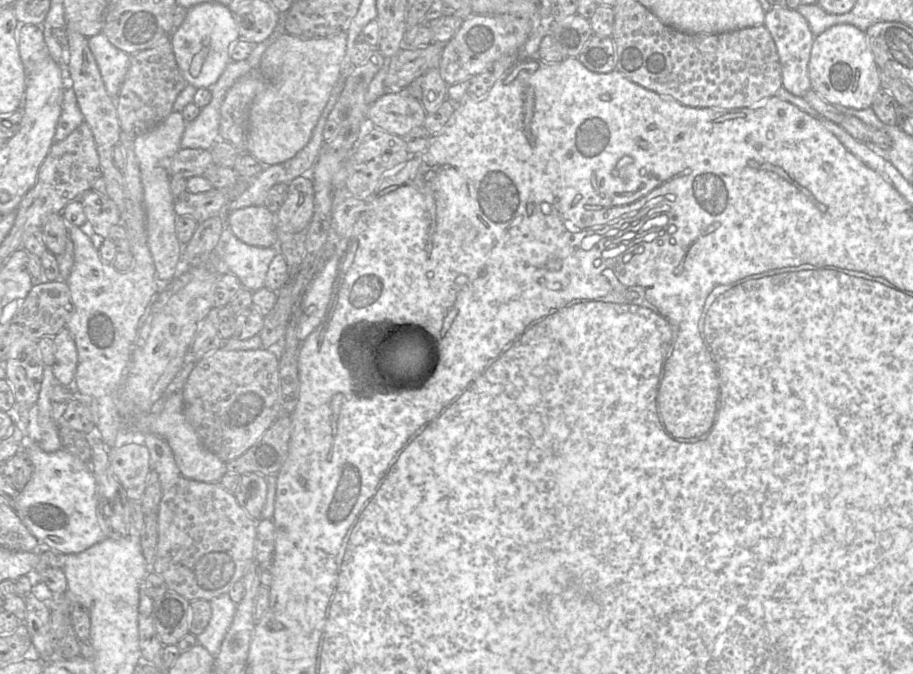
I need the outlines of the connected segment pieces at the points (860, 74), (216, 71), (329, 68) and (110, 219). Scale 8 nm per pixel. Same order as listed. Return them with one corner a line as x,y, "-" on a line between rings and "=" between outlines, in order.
842,23
815,36
809,61
809,78
811,88
831,104
855,109
871,107
881,82
879,67
866,32
852,24
=
204,2
189,8
183,23
171,35
176,61
187,84
197,89
214,85
231,61
231,48
239,38
235,15
227,6
=
282,32
265,50
258,69
267,79
266,88
253,99
247,130
247,150
264,166
292,158
309,142
340,76
341,63
346,55
346,43
346,32
325,38
299,38
=
93,189
80,196
84,213
93,231
102,238
108,238
111,226
121,220
119,210
107,194
101,194

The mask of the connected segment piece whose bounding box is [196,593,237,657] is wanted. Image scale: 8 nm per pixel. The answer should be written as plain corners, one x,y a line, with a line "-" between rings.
224,593
210,601
212,615
205,630
196,636
198,644
216,657
220,651
222,641
234,619
237,604
228,593

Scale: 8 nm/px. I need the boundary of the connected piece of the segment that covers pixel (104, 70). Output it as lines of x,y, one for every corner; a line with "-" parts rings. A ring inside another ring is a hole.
103,32
88,38
88,45
100,70
106,91
117,99
130,65
130,55
115,47

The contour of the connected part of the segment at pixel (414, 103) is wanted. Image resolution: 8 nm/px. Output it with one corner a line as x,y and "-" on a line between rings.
407,89
385,92
367,111
367,118
375,127
401,137
413,128
423,126
425,116
421,101
411,96

